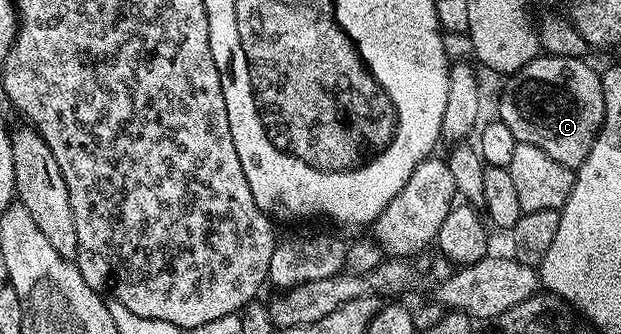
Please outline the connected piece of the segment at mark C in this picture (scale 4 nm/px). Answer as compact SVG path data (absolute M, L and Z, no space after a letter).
M540 53L536 58L530 60L524 68L520 68L507 76L508 84L505 85L504 92L500 95L500 111L498 111L499 119L507 125L510 133L514 133L517 143L538 145L538 149L542 149L542 153L546 153L546 157L554 157L554 161L558 161L558 165L566 165L573 169L580 167L582 161L586 161L586 157L596 140L596 135L600 132L600 126L604 124L604 84L598 81L598 71L596 75L595 69L586 62L583 58L571 59L570 57Z

